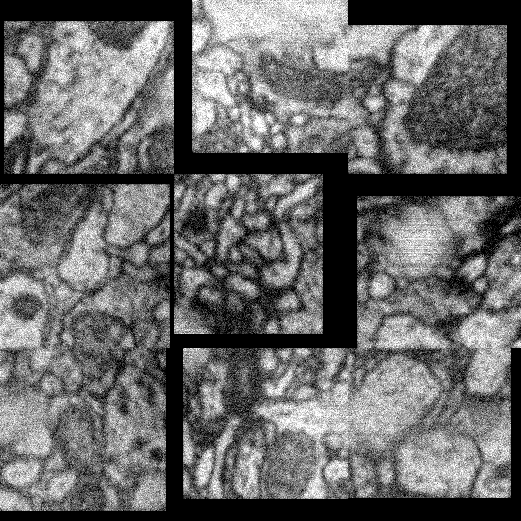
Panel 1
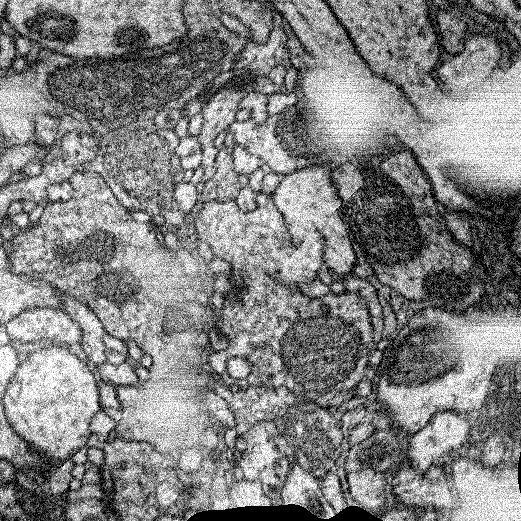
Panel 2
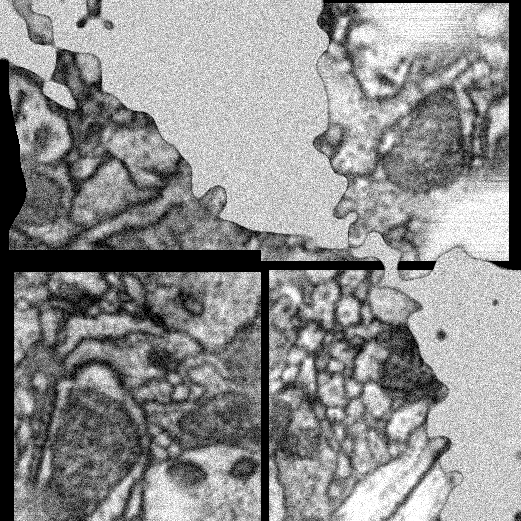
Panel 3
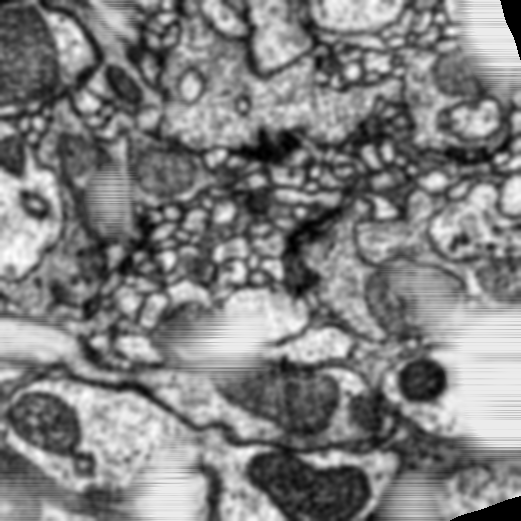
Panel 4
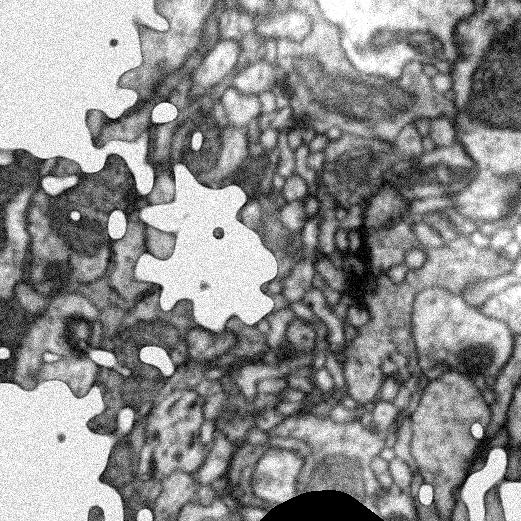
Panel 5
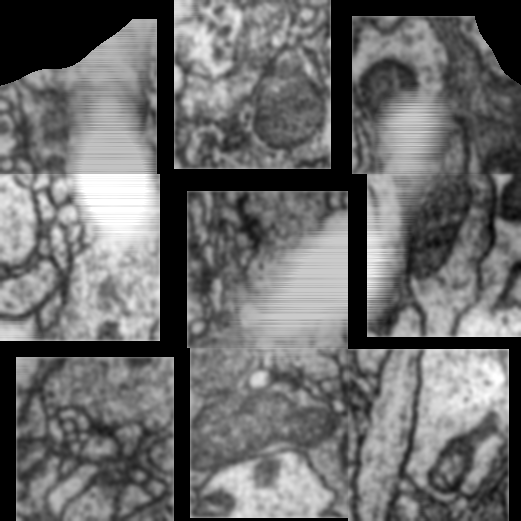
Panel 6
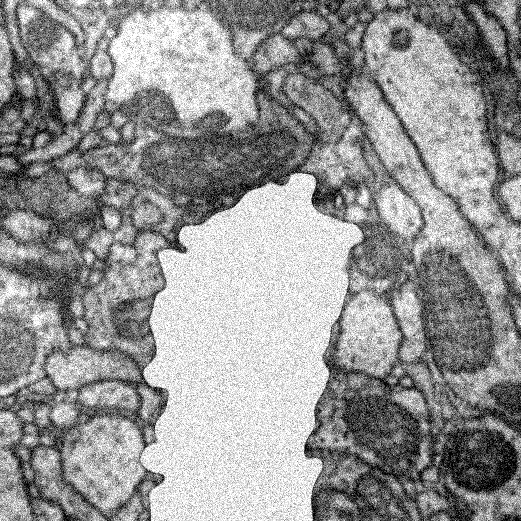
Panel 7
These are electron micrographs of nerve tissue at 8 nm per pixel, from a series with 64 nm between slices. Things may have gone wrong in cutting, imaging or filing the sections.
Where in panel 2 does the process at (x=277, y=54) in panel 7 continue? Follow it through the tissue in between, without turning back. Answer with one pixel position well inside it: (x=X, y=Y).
(x=106, y=94)

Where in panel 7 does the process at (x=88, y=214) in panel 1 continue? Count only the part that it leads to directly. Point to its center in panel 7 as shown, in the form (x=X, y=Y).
(x=403, y=301)

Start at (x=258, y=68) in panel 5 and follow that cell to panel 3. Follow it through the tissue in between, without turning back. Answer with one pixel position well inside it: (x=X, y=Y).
(x=354, y=409)

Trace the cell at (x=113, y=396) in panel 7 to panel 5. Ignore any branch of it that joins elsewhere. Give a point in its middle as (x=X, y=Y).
(x=445, y=330)

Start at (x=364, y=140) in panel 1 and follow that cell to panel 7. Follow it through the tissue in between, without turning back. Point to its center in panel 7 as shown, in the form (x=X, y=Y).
(x=89, y=182)

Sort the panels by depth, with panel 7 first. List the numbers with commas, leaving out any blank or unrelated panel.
7, 2, 6, 3, 4, 5, 1

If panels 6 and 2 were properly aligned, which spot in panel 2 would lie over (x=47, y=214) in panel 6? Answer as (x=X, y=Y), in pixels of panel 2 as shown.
(x=102, y=381)

